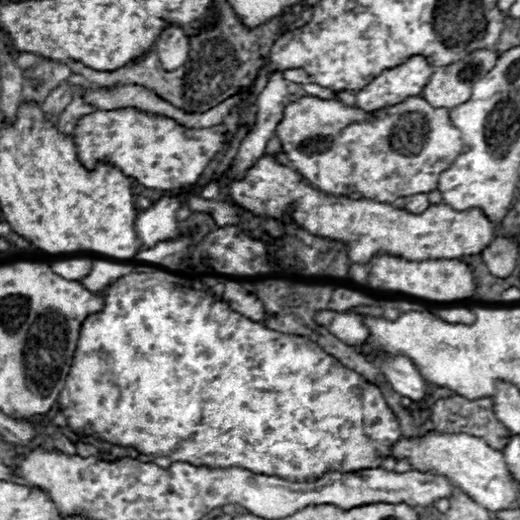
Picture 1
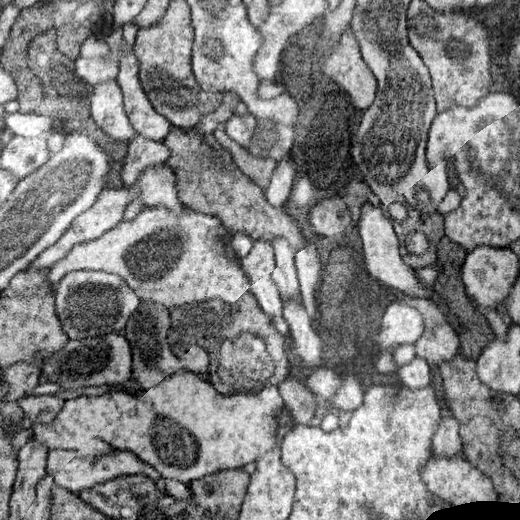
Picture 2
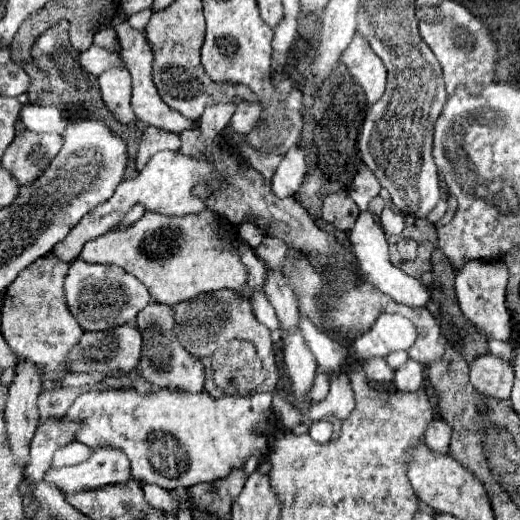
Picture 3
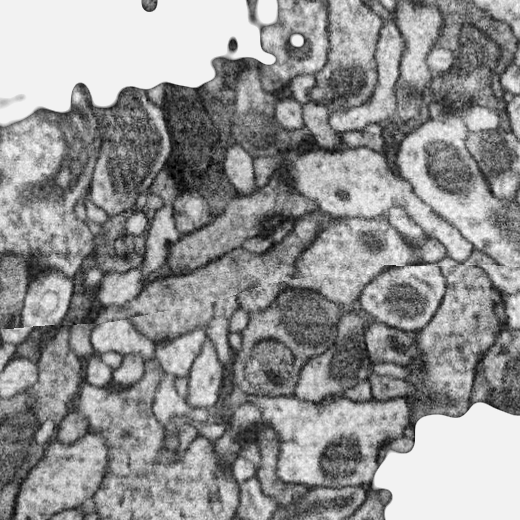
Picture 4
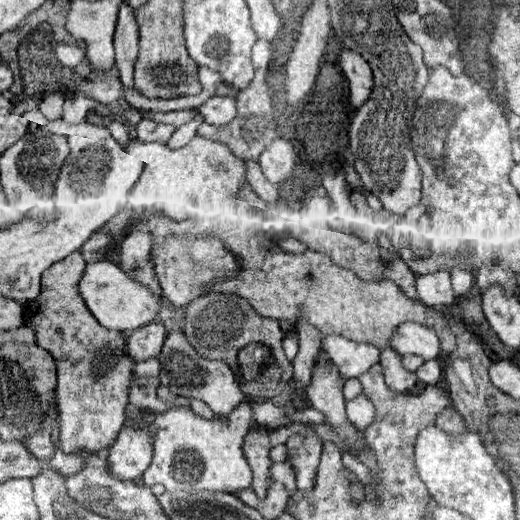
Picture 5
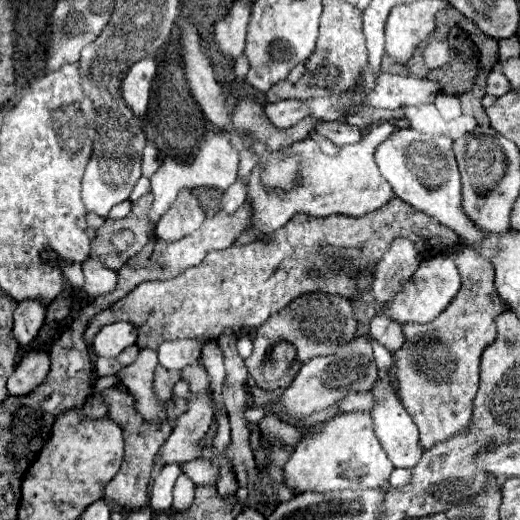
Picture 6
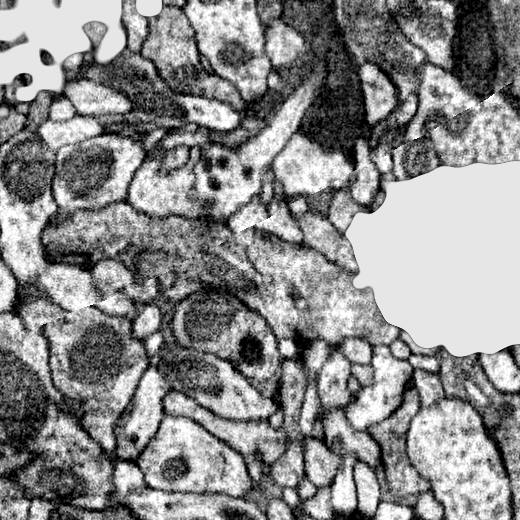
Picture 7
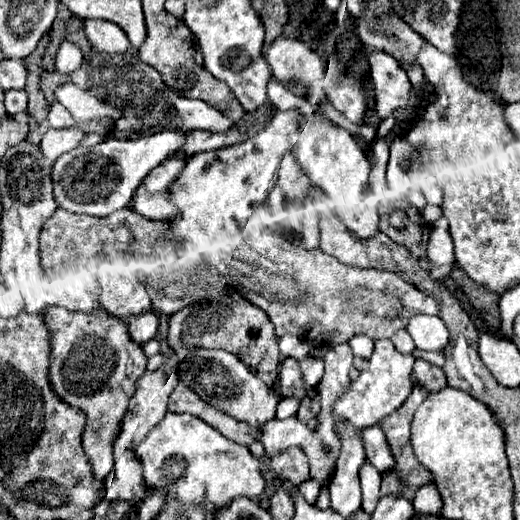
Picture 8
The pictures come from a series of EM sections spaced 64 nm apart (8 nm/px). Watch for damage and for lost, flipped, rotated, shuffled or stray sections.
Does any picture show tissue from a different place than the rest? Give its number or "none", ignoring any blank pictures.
1

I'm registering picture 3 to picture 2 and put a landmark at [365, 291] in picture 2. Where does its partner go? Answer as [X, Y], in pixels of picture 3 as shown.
[356, 298]

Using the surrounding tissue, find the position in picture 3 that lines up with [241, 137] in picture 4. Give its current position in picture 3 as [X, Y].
[289, 138]

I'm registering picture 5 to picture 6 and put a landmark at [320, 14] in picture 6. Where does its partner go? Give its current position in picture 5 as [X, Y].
[181, 11]

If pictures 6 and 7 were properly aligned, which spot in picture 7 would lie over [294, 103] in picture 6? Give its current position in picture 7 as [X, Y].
[215, 108]

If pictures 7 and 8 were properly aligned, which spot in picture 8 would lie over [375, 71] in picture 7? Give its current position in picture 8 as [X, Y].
[382, 59]

